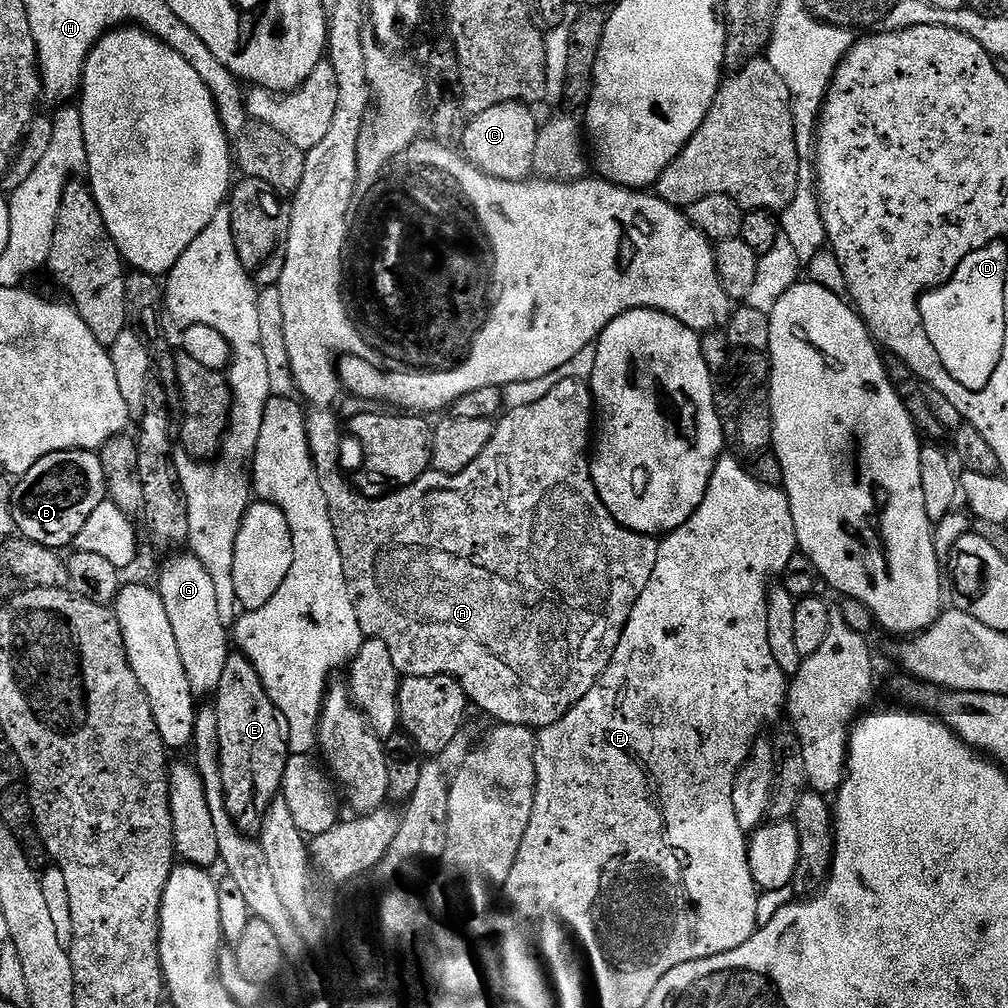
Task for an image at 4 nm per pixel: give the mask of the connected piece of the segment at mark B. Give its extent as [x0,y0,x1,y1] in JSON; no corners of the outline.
[12,448,106,550]

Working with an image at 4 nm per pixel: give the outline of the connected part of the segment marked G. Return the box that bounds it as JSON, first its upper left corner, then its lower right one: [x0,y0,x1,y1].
[158,554,230,697]

